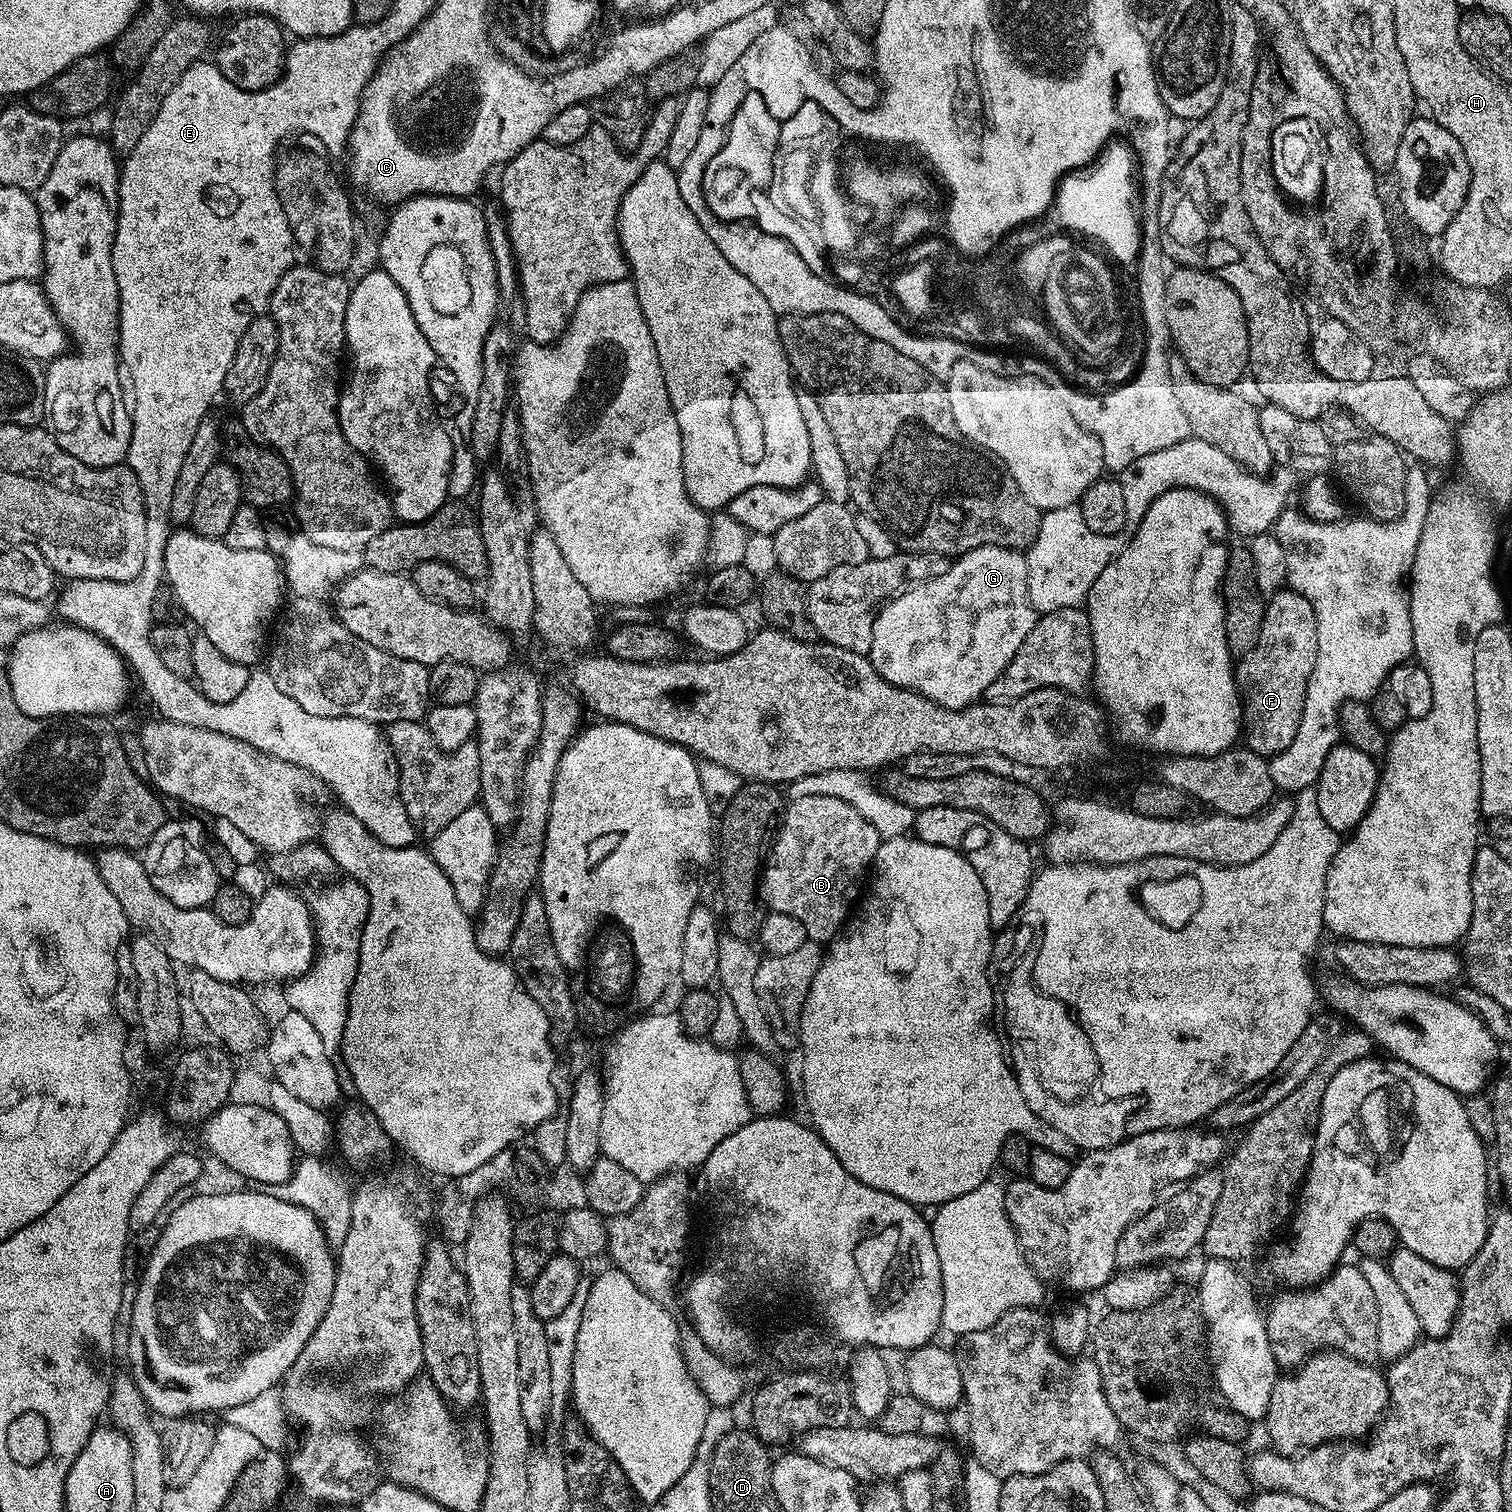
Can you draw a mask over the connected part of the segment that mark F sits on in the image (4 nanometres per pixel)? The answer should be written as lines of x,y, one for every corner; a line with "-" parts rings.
1291,590
1273,594
1265,603
1262,630
1254,650
1239,657
1234,668
1242,701
1242,740
1251,752
1271,758
1294,742
1317,650
1316,615
1310,601

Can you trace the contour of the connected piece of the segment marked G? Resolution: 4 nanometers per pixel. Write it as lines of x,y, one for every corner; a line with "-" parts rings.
982,546
955,557
946,574
922,580
893,596
876,613
870,659
886,682
917,692
943,708
968,708
1006,670
1037,619
1036,608
1028,597
1027,555
1015,548

